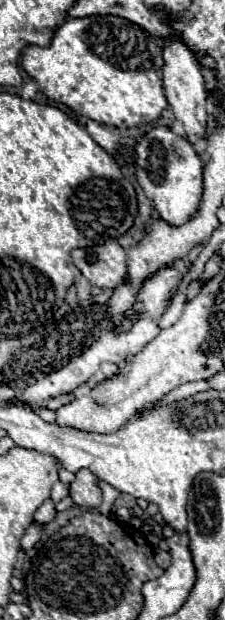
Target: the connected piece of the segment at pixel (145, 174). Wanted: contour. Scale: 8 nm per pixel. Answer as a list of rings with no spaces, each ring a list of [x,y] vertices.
[[[153,126],[139,138],[135,152],[137,182],[143,188],[145,196],[153,202],[157,214],[173,226],[185,224],[197,212],[203,192],[203,162],[201,156],[195,152],[193,144],[187,138],[177,136],[167,126]]]

